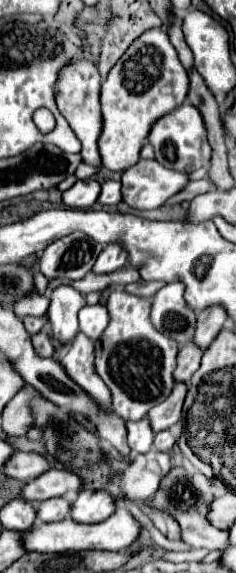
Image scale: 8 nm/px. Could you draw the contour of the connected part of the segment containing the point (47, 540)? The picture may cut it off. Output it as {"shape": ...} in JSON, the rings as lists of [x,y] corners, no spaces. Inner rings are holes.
{"shape":[[[115,510],[105,522],[99,524],[79,524],[71,520],[61,522],[49,522],[49,524],[33,524],[31,530],[23,532],[21,544],[25,552],[41,552],[41,554],[61,554],[61,552],[81,552],[81,550],[127,550],[131,544],[135,544],[137,536],[141,532],[141,526],[137,520],[125,510]]]}

